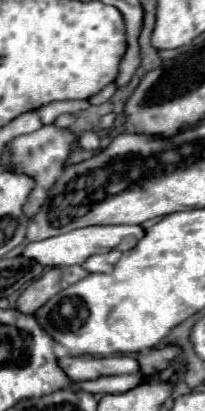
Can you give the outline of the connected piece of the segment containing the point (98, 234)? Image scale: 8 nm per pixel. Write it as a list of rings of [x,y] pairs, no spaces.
[[[132,224],[86,226],[86,228],[76,228],[76,230],[70,230],[66,234],[52,236],[52,238],[40,240],[40,242],[28,242],[20,256],[36,260],[42,266],[72,266],[72,264],[80,264],[86,258],[90,258],[94,254],[100,254],[100,252],[108,252],[108,250],[126,252],[126,250],[134,248],[140,242],[142,236],[144,236],[144,228],[142,226],[132,226]]]

